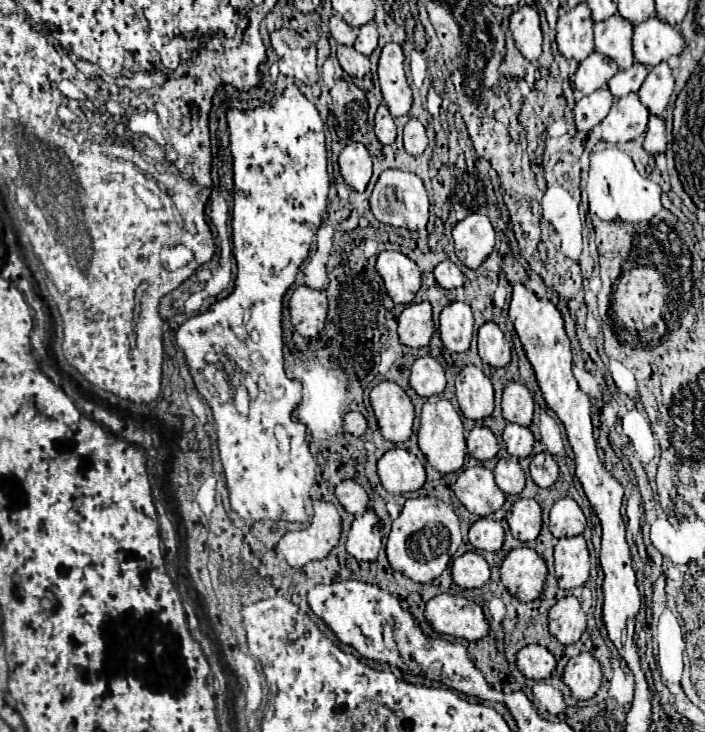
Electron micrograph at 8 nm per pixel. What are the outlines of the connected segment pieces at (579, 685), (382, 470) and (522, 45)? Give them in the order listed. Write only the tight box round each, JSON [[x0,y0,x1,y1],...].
[[563,653,603,699],[377,447,425,495],[511,5,543,61]]

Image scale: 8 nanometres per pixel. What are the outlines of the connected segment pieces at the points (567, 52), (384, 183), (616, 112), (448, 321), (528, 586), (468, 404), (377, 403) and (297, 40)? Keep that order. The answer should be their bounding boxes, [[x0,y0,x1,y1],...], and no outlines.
[[557,1,595,61],[371,169,429,229],[601,93,649,143],[439,301,473,353],[501,547,547,601],[455,367,493,421],[371,381,415,443],[271,29,319,87]]

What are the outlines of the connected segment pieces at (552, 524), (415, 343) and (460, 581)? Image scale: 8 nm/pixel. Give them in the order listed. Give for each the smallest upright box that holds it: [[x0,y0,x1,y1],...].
[[549,497,585,537],[399,303,435,347],[451,551,489,589]]

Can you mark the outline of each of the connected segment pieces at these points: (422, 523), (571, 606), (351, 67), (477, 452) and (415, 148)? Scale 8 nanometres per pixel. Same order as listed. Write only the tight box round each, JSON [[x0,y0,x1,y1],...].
[[387,497,461,583],[549,595,587,645],[337,45,371,77],[467,427,499,461],[403,119,427,155]]

